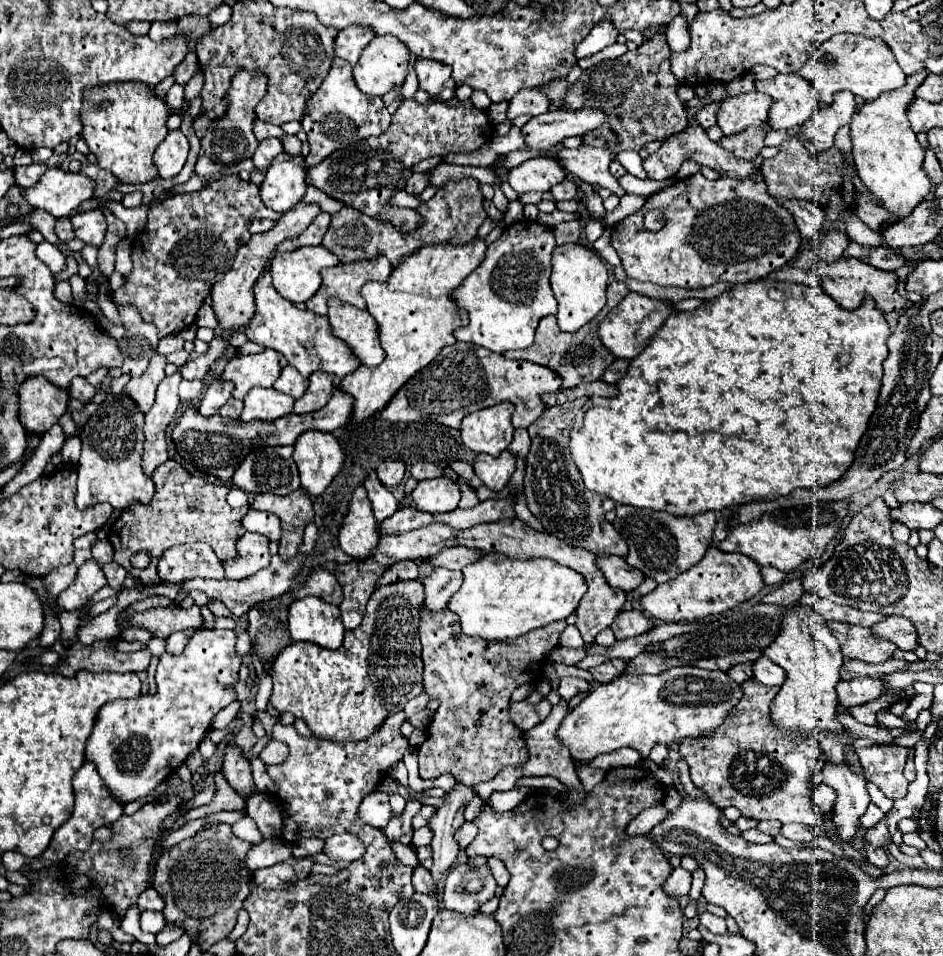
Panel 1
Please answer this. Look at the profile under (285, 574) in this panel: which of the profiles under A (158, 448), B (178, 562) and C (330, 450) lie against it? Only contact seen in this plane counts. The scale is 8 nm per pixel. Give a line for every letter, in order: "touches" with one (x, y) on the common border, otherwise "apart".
A: apart
B: touches (203, 578)
C: apart

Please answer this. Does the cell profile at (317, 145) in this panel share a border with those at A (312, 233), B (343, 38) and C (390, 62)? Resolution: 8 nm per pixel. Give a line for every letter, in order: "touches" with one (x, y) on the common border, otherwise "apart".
A: apart
B: touches (345, 60)
C: touches (360, 89)

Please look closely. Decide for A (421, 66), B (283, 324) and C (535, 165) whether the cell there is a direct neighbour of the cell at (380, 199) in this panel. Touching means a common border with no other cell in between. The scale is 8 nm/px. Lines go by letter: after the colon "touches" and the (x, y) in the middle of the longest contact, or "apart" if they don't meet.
A: touches (443, 101)
B: apart
C: apart

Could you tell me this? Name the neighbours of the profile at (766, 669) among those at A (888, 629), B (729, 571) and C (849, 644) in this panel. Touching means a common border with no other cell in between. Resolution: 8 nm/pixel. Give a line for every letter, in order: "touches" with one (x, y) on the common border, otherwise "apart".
A: apart
B: apart
C: apart

